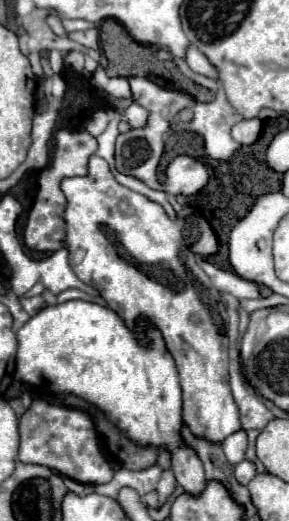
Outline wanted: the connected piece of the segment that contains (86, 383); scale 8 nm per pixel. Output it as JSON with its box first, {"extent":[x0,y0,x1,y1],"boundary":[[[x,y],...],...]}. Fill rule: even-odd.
{"extent":[16,300,206,494],"boundary":[[[70,300],[70,302],[64,302],[64,304],[56,304],[56,306],[46,306],[46,308],[42,308],[38,314],[34,314],[34,316],[16,332],[16,336],[18,336],[16,378],[24,380],[24,382],[28,382],[28,384],[32,384],[32,386],[42,386],[42,388],[50,390],[52,394],[74,394],[74,396],[84,398],[86,402],[94,404],[96,408],[100,408],[100,410],[108,416],[108,420],[110,420],[120,432],[124,432],[124,434],[126,434],[132,442],[136,442],[138,446],[156,446],[158,450],[170,452],[172,472],[174,472],[178,484],[180,484],[186,492],[190,492],[190,494],[200,494],[200,490],[202,490],[204,484],[206,484],[204,466],[202,466],[200,456],[196,454],[196,450],[190,448],[190,446],[184,442],[184,438],[182,438],[182,426],[184,426],[184,422],[182,422],[182,390],[180,390],[180,382],[178,382],[180,376],[178,376],[178,370],[176,370],[176,366],[174,366],[174,358],[172,358],[172,354],[168,352],[168,348],[166,348],[166,344],[164,344],[164,340],[162,340],[162,334],[160,334],[160,330],[158,330],[156,326],[152,326],[148,320],[140,318],[140,320],[136,320],[134,328],[128,328],[126,322],[124,322],[112,308],[106,308],[106,306],[100,306],[100,304],[94,304],[94,302],[84,302],[84,300]]]}

